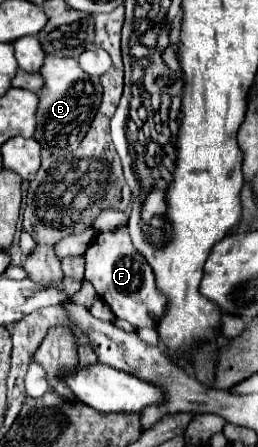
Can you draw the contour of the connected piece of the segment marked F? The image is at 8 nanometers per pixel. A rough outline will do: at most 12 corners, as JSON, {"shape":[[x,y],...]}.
{"shape":[[126,227],[84,253],[86,279],[118,319],[164,313],[152,269]]}

